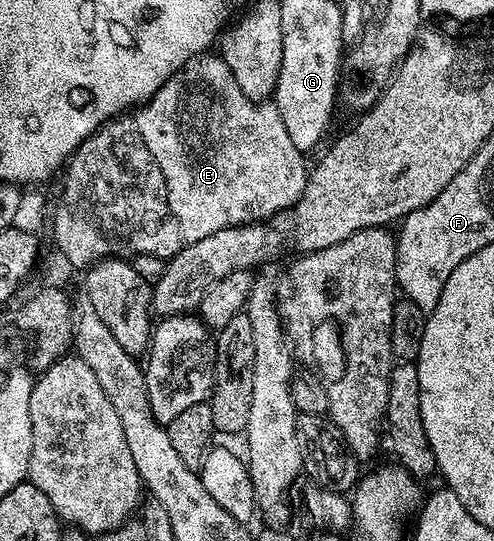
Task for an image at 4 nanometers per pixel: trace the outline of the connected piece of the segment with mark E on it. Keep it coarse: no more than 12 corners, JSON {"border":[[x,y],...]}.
{"border":[[218,55],[136,113],[183,242],[293,209],[307,158]]}

